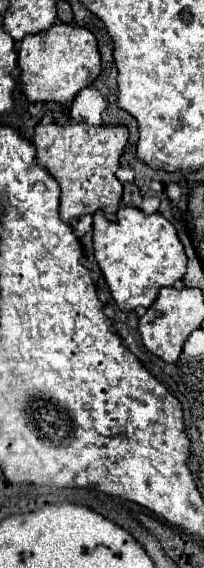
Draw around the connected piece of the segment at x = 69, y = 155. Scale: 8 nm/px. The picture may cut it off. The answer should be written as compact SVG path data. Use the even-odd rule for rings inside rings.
M46 115L34 129L34 145L36 145L36 155L38 161L54 175L54 179L60 183L62 197L60 197L60 217L64 223L72 223L80 219L82 215L94 215L96 211L104 211L108 219L116 217L116 211L120 207L122 199L122 183L116 179L116 169L120 167L120 155L122 149L128 141L128 129L126 127L92 127L88 123L78 123L78 125L68 125L60 127L52 121L50 115Z

